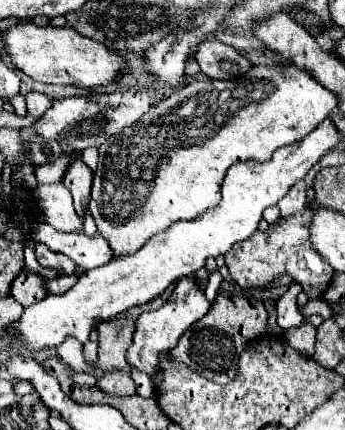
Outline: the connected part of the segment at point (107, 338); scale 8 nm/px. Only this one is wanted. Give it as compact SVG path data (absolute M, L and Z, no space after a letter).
M167 290L165 294L159 294L157 298L153 298L153 302L147 302L145 306L135 306L133 310L123 314L121 318L113 318L111 322L103 322L97 328L99 330L99 360L97 360L97 366L101 370L129 372L129 364L125 364L125 354L127 354L127 348L131 346L137 316L143 314L143 312L151 312L151 310L161 308L167 302L169 296L171 296L171 290Z

